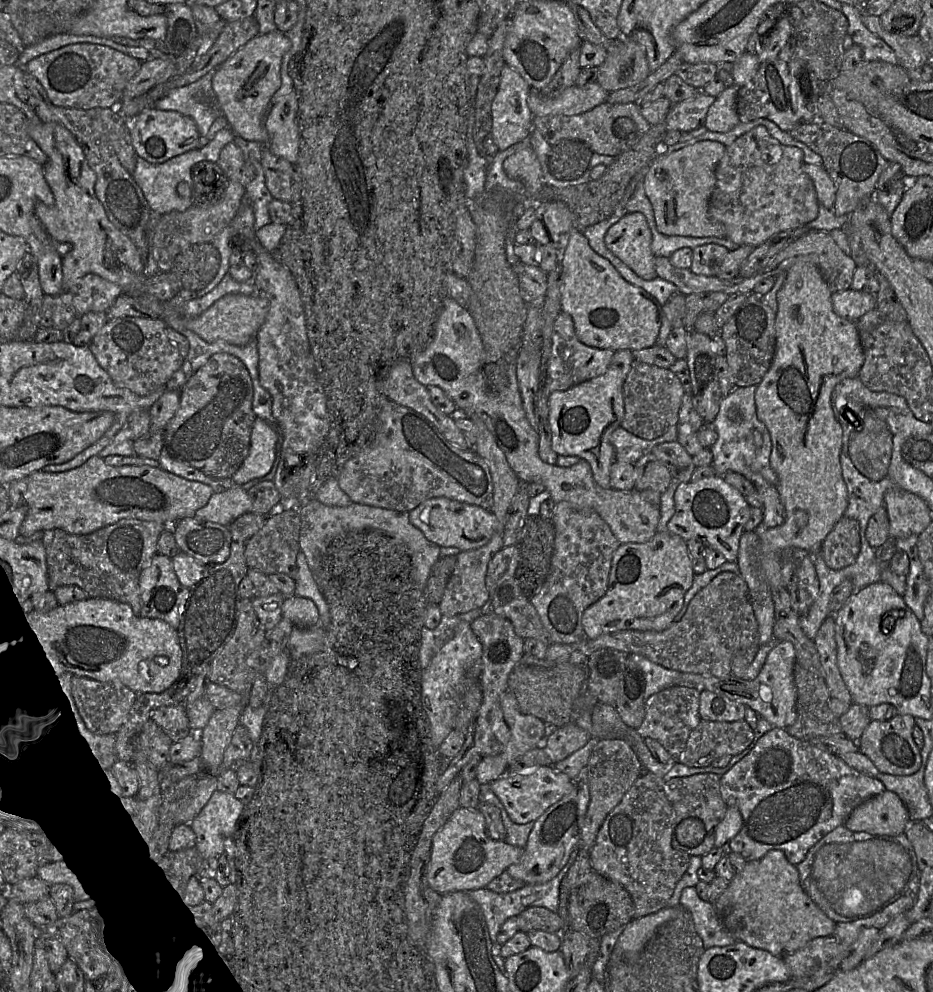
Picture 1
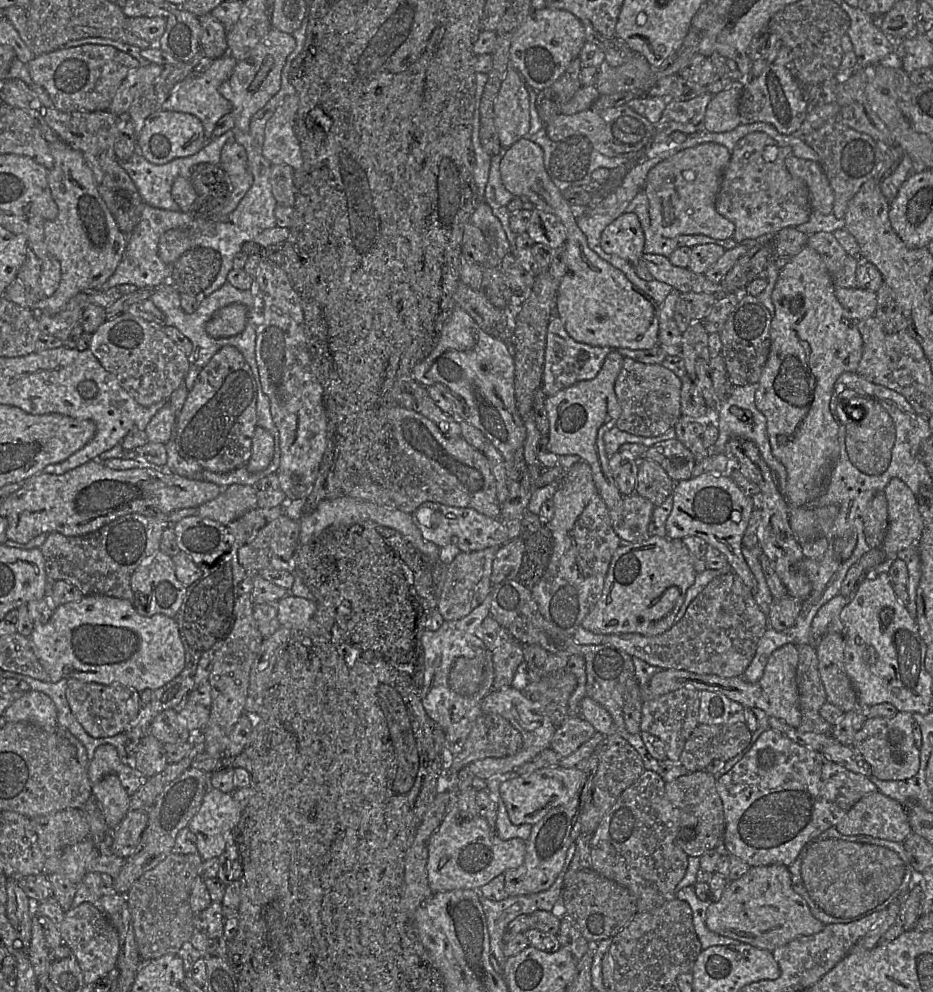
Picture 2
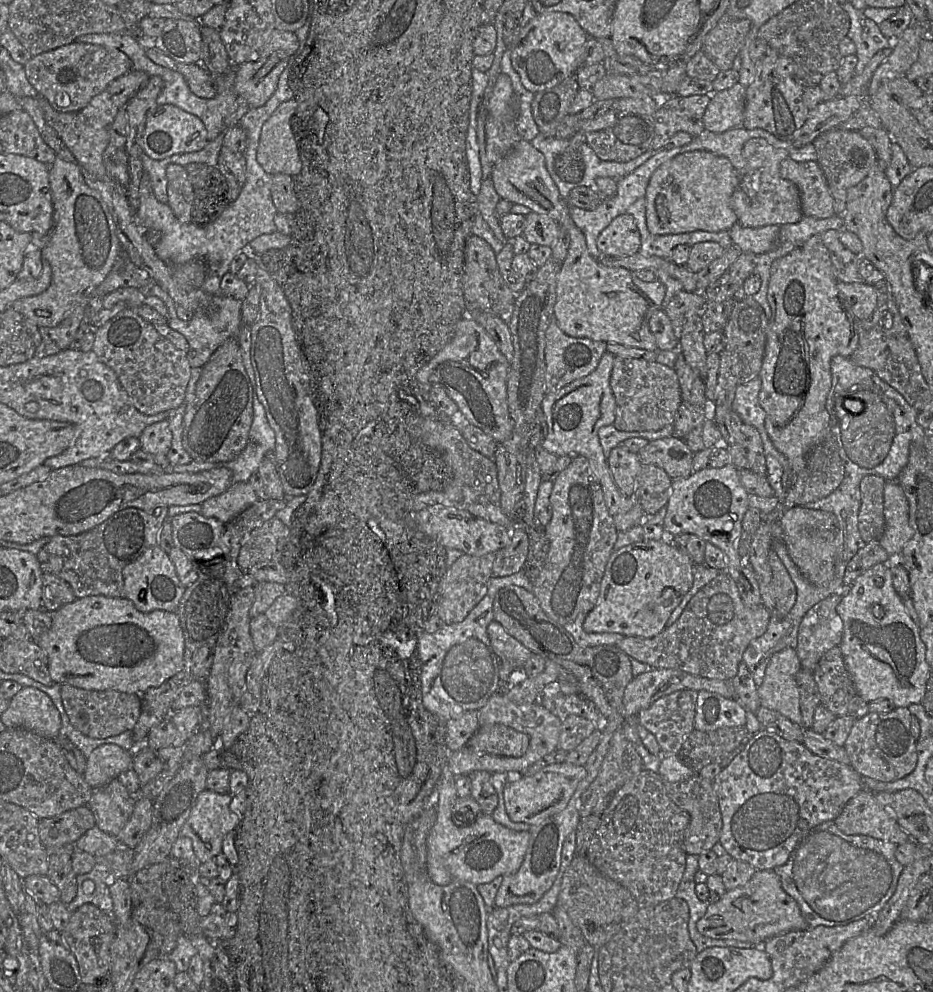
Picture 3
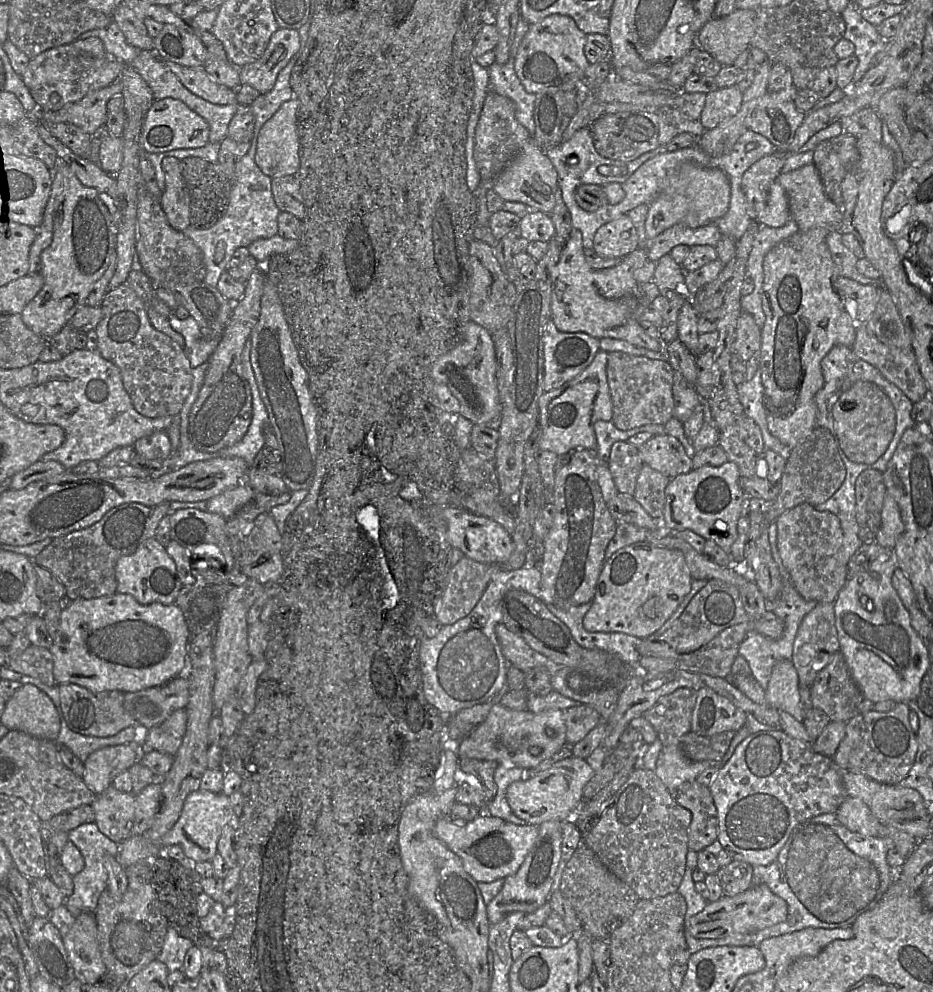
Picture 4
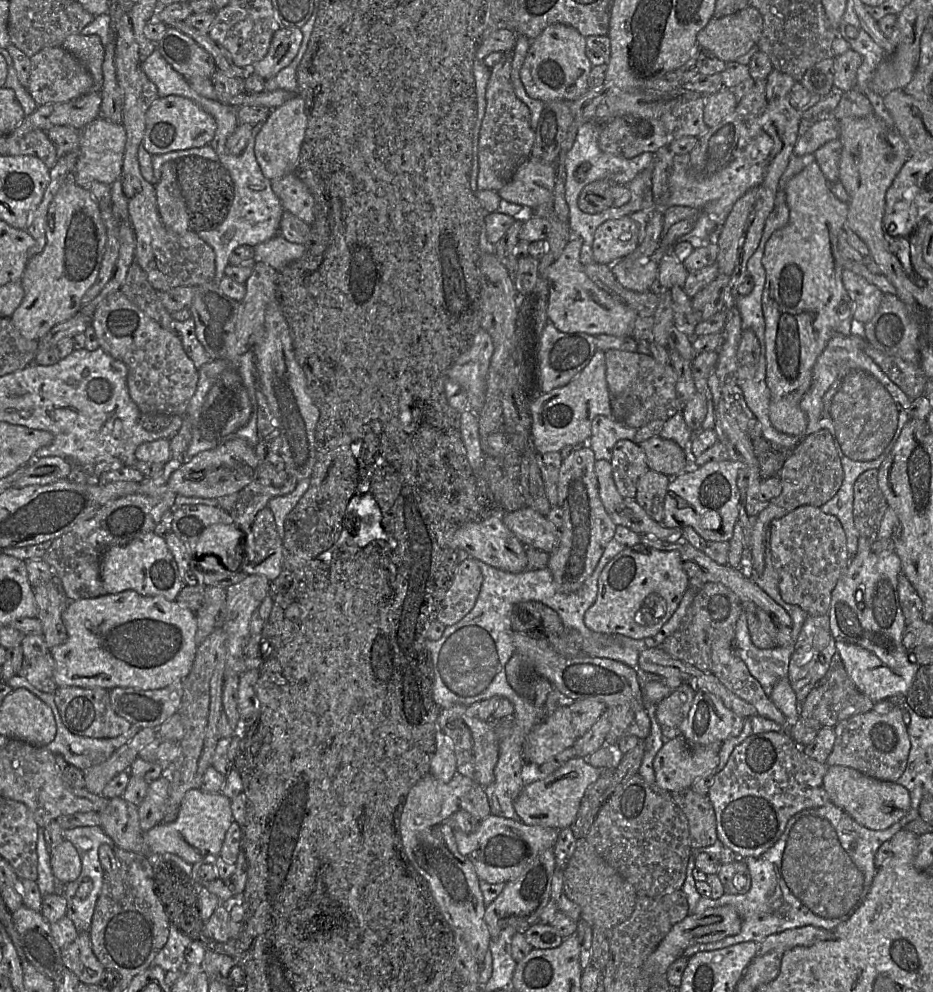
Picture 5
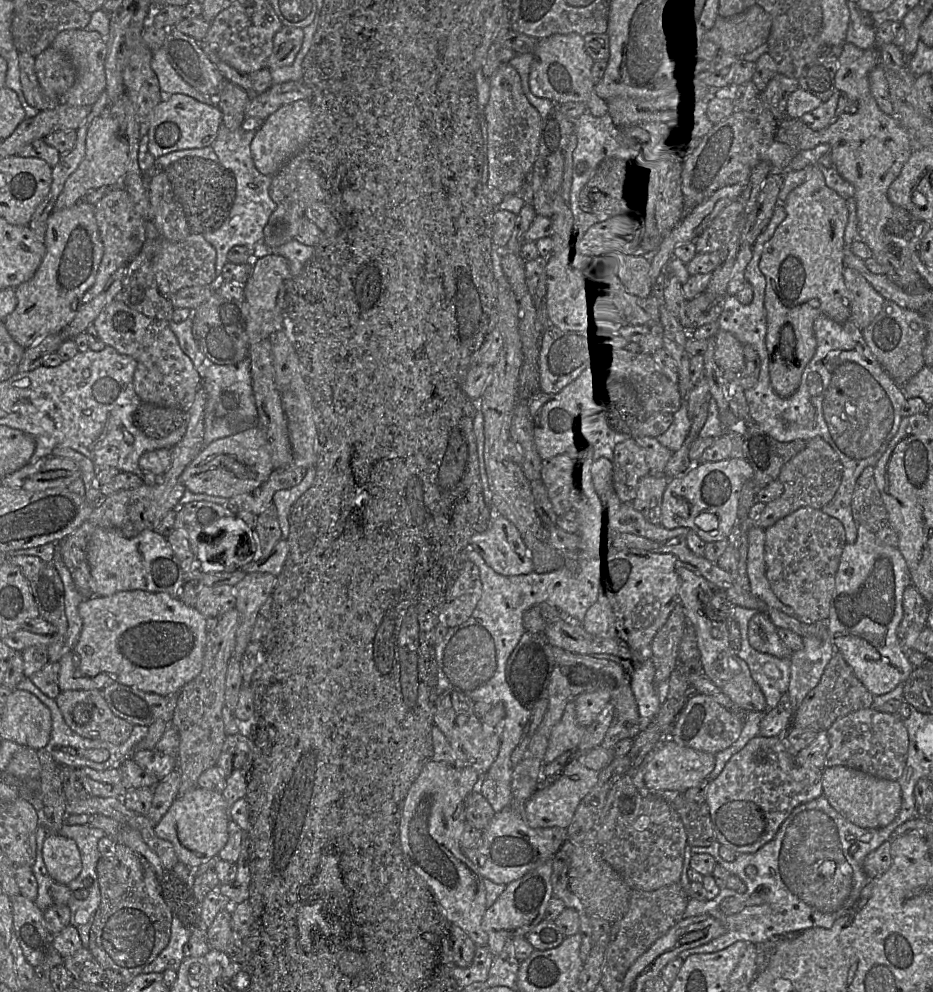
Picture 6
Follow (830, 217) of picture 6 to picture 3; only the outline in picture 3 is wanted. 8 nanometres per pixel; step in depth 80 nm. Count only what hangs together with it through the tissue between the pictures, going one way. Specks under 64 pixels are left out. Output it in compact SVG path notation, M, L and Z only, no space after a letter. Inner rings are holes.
M787 157L781 162L780 174L798 187L804 216L827 219L836 215L834 199L817 161L796 162ZM814 235L789 254L773 261L767 299L772 316L767 327L759 404L765 411L765 428L774 447L788 459L793 475L805 466L807 454L829 432L830 414L826 400L832 385L831 360L840 355L850 358L859 343L855 317L850 305L837 290L837 279L830 254L821 235Z

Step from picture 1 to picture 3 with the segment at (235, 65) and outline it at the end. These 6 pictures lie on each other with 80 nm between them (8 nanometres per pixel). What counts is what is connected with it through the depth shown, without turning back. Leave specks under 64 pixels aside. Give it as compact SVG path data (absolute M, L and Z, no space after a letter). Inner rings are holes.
M275 29L257 59L234 66L235 93L243 97L250 108L263 106L275 92L280 74L287 66L289 58L297 50L298 46L299 40L295 32Z

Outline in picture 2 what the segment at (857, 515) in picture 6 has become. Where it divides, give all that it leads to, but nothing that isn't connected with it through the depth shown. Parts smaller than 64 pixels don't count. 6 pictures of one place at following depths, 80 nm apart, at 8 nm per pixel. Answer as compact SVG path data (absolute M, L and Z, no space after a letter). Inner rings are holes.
M877 492L862 516L866 543L871 548L881 548L887 527L887 503L883 492Z

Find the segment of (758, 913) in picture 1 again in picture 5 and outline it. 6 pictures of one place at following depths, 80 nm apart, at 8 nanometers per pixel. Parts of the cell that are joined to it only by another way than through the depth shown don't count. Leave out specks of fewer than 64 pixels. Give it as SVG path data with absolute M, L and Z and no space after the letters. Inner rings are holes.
M730 905L709 908L699 914L689 914L675 924L644 964L646 974L665 975L669 966L683 955L685 949L695 944L705 944L733 936L741 930L741 918Z

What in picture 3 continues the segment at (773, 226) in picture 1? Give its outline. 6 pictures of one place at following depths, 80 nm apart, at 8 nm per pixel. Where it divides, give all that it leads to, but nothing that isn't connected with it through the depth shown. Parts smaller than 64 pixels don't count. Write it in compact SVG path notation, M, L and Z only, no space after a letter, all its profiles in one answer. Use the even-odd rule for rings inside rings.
M752 138L744 144L742 156L744 167L738 172L739 187L734 191L731 199L731 206L738 223L744 227L759 228L767 225L794 224L800 221L804 216L800 191L793 182L782 178L780 174L781 162L789 157L788 151L773 147L764 138ZM754 172L760 173L760 189L754 198L750 198L740 187L740 181L745 174Z

